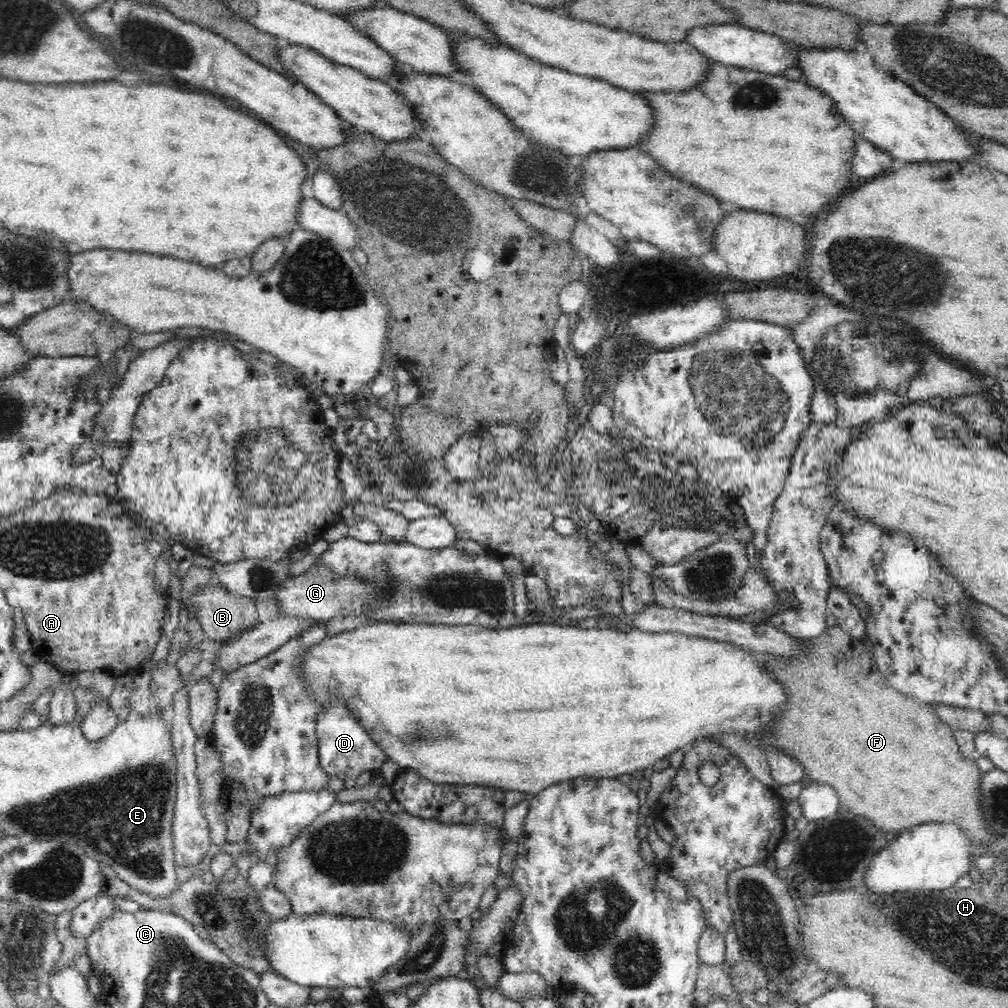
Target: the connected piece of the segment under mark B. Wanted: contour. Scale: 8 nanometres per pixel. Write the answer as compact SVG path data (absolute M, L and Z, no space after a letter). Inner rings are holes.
M210 583L193 597L184 600L184 603L188 610L188 618L196 616L201 621L207 639L220 643L229 641L243 632L247 633L249 628L261 623L256 610L256 601L248 596L229 593L221 585Z

